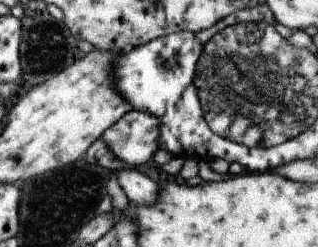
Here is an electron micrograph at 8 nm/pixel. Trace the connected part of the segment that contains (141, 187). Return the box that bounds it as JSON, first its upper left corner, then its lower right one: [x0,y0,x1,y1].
[116,169,157,205]

